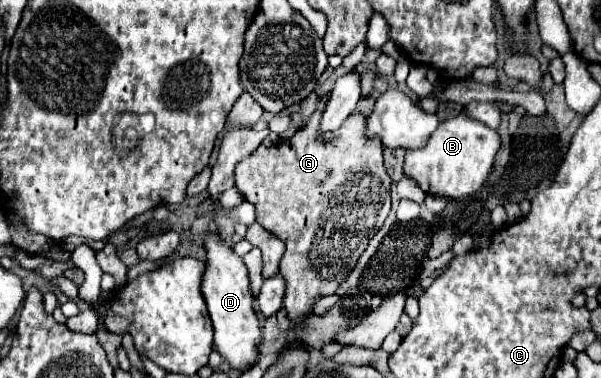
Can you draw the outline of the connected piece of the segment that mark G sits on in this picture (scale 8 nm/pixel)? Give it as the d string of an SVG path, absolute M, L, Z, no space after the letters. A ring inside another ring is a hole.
M325 98L309 124L289 142L259 146L235 170L235 184L255 206L257 222L287 246L279 274L285 280L283 306L295 322L311 314L309 308L317 298L335 294L391 210L391 178L383 166L383 146L377 138L365 142L365 116L353 114L339 130L317 134L321 106Z

